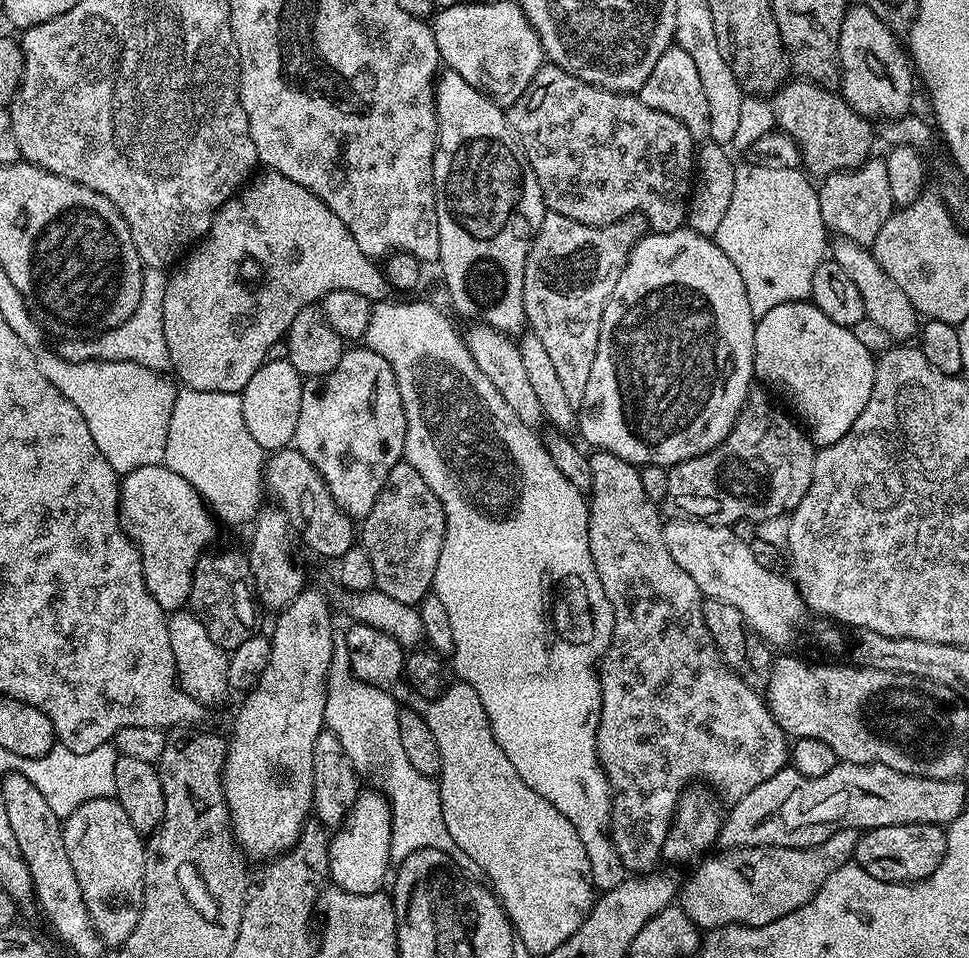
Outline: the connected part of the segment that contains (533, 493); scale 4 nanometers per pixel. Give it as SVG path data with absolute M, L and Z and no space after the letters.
M389 298L383 302L372 304L372 317L370 318L370 326L366 330L364 340L367 347L373 348L378 354L382 354L382 358L386 358L386 362L390 362L390 366L394 370L394 378L398 382L398 394L402 394L402 406L406 410L406 446L404 447L404 460L410 466L414 466L414 470L418 470L418 474L422 474L422 482L426 482L426 486L430 486L430 490L434 490L434 494L438 498L438 502L442 502L444 507L444 517L446 518L446 530L444 531L444 541L442 542L442 554L438 554L438 570L432 579L431 591L438 598L438 602L442 602L442 606L446 609L446 615L450 618L450 630L454 630L454 650L450 657L450 664L456 667L456 672L463 683L474 686L474 690L478 694L478 698L482 698L482 706L486 706L486 718L490 722L490 726L494 730L494 738L498 742L498 746L502 746L502 750L506 754L506 758L510 758L510 763L514 765L514 770L518 770L518 778L522 778L522 782L526 782L526 786L530 786L530 790L534 790L538 794L542 794L542 798L546 798L546 802L550 802L554 806L554 810L558 810L570 822L570 826L574 826L578 830L578 838L582 840L604 840L604 831L606 836L612 836L612 787L608 784L606 774L600 765L600 759L596 753L596 727L600 721L600 677L598 675L598 665L604 657L604 652L612 645L612 631L614 630L614 610L610 606L610 602L606 598L606 590L602 590L602 582L598 582L598 570L594 566L594 558L590 554L590 534L588 533L588 500L585 493L578 490L578 486L574 486L574 482L566 482L566 478L562 474L562 470L558 470L558 466L554 466L554 462L550 458L548 451L544 448L544 443L539 435L535 436L533 429L522 422L522 418L518 418L518 414L514 414L514 410L510 410L510 406L506 406L506 402L502 399L502 394L498 394L498 390L494 390L494 385L490 382L490 378L486 378L486 374L482 374L482 370L478 370L478 366L474 362L474 358L470 354L470 350L464 344L464 337L456 328L435 308L432 304L427 304L424 300L408 300L412 298Z

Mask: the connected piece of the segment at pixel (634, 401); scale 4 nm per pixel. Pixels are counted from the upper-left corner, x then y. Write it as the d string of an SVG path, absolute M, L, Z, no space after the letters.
M687 226L673 232L652 232L644 235L633 246L630 258L622 270L622 278L618 278L614 294L610 294L606 301L606 310L602 314L598 334L598 350L594 354L594 366L590 366L590 382L586 382L586 398L582 398L578 406L579 439L585 445L593 444L593 449L618 454L618 458L637 466L681 464L714 450L730 434L754 384L752 355L756 321L757 317L753 316L750 302L746 298L746 286L742 286L742 274L738 274L738 266L734 266L734 262L730 262L730 258L722 254L713 237L698 234Z

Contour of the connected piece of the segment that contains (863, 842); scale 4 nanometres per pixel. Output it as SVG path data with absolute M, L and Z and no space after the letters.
M899 824L869 828L856 843L855 863L887 884L914 884L917 880L930 878L942 862L948 845L948 833L939 824Z

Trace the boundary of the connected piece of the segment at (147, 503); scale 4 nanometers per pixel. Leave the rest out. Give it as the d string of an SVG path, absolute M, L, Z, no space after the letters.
M163 463L142 466L133 472L123 473L120 482L120 511L130 529L136 549L140 551L146 590L150 590L154 602L158 602L158 606L162 606L165 613L171 614L183 609L188 604L192 572L196 569L198 558L204 555L211 545L208 543L216 536L216 524L212 521L213 513L201 498L200 491L190 486L186 478L174 474L174 470L170 470Z

